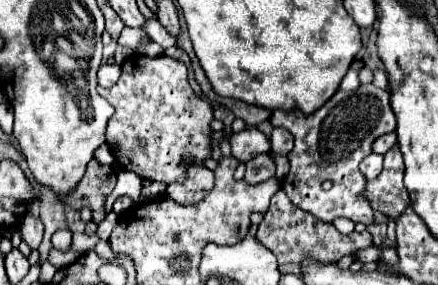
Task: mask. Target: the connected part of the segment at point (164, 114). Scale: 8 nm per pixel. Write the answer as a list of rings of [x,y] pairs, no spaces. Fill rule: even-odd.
[[[130,56],[122,64],[122,76],[112,88],[98,86],[98,92],[114,106],[114,116],[108,122],[106,130],[106,144],[110,146],[116,164],[120,170],[134,170],[140,178],[148,178],[152,182],[162,184],[182,184],[188,178],[190,166],[204,166],[204,160],[212,158],[212,120],[214,110],[210,102],[202,100],[188,82],[188,70],[184,62],[160,56],[160,58],[148,58],[148,56]]]

